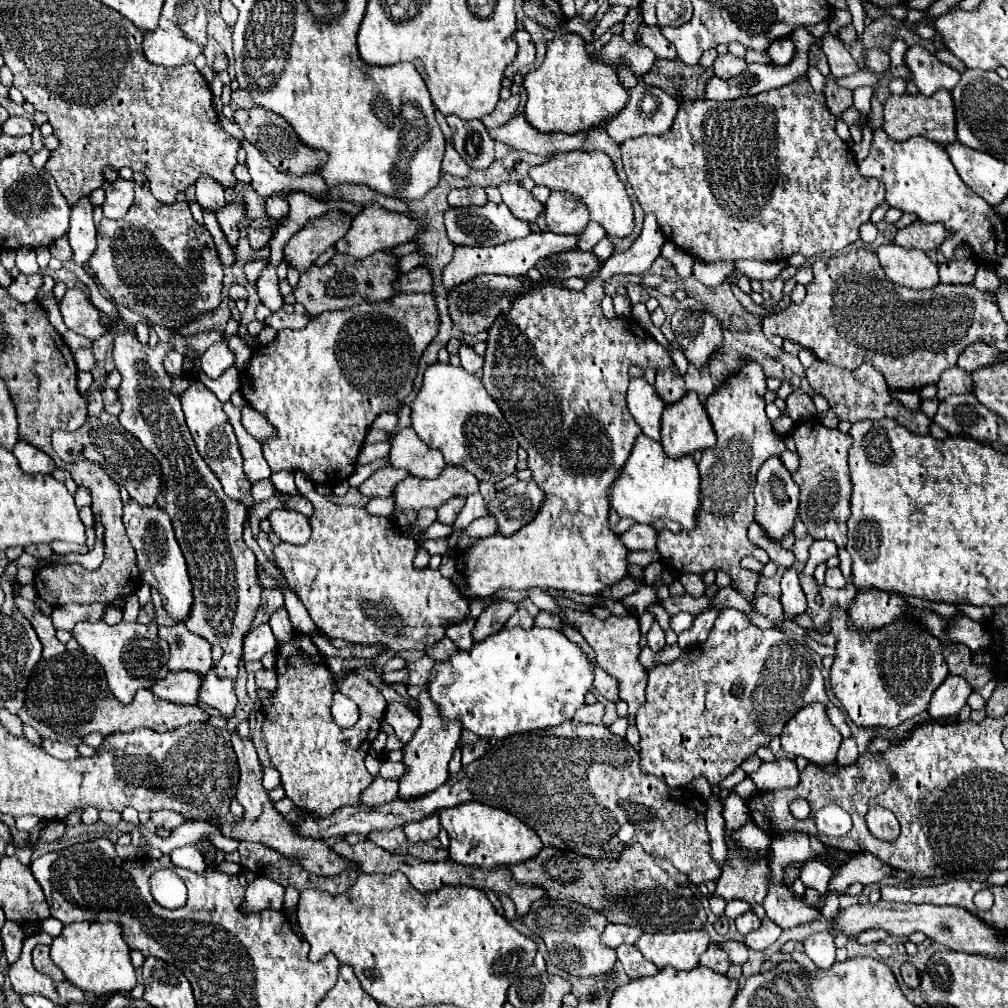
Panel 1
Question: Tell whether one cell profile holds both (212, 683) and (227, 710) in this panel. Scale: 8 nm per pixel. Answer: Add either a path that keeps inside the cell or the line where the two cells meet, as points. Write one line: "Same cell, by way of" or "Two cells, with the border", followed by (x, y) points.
Same cell, by way of (221, 697)

